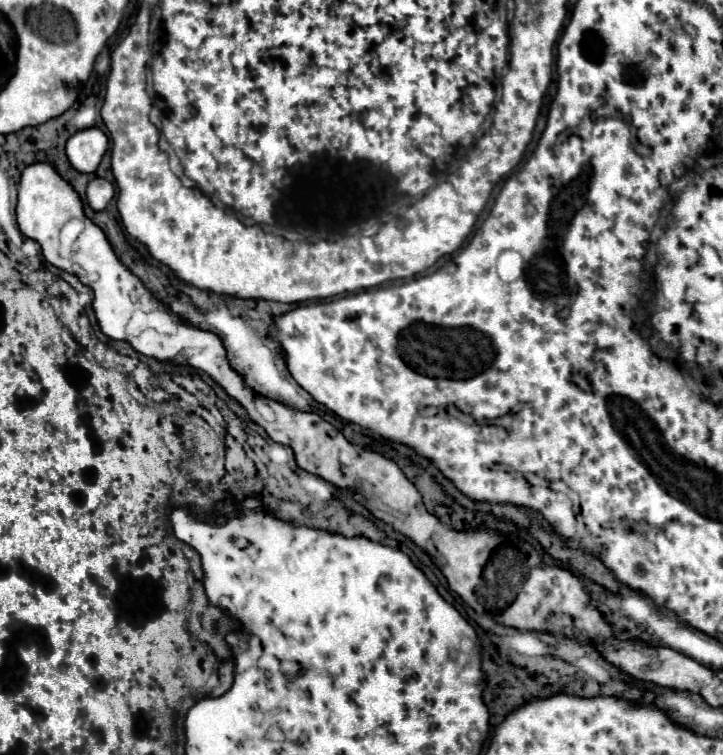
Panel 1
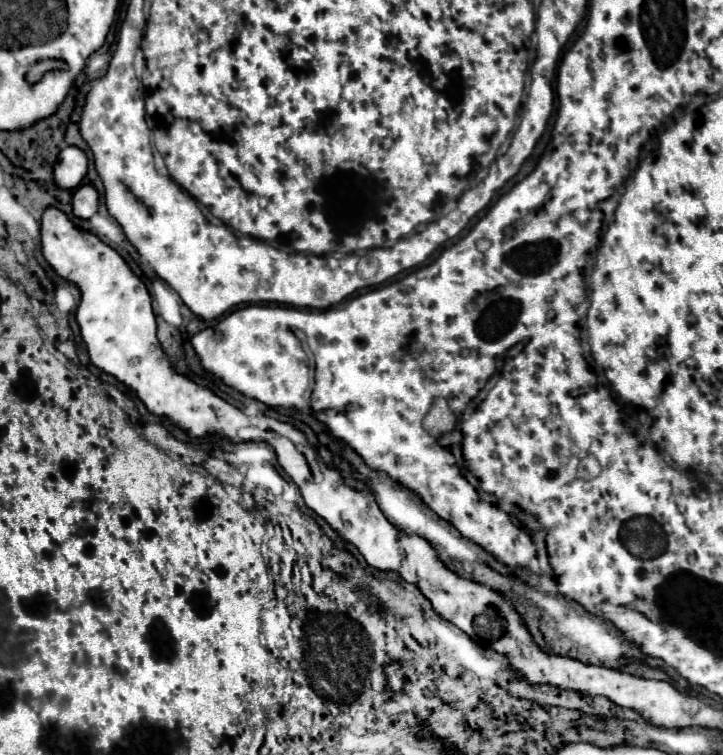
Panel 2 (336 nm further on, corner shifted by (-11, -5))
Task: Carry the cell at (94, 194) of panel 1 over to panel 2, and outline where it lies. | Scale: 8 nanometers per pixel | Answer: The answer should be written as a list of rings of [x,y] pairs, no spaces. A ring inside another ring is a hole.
[[[91,184],[79,186],[73,194],[73,214],[77,218],[89,220],[97,212],[97,208],[99,208],[99,192]]]

